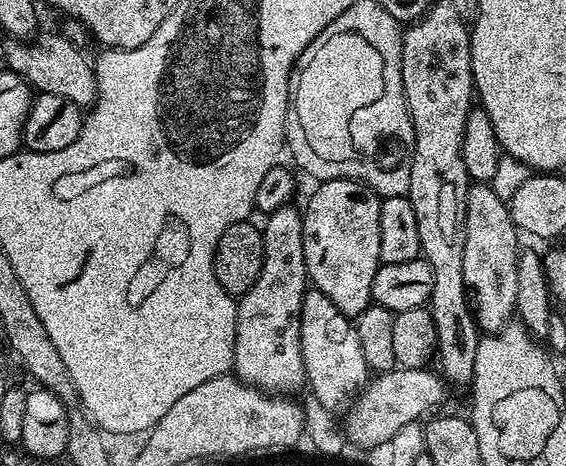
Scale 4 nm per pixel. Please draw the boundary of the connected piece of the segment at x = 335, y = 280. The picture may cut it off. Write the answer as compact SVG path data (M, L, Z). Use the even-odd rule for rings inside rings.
M332 179L323 180L317 184L316 191L309 197L306 207L303 208L302 228L304 229L304 257L306 265L306 278L312 284L313 290L324 293L328 297L328 301L332 301L332 305L336 305L336 309L340 309L340 313L357 317L358 314L371 306L372 300L370 297L370 290L372 289L372 277L376 277L378 268L381 266L380 255L380 209L381 198L375 194L370 187L365 183L359 183L358 180L350 179Z

